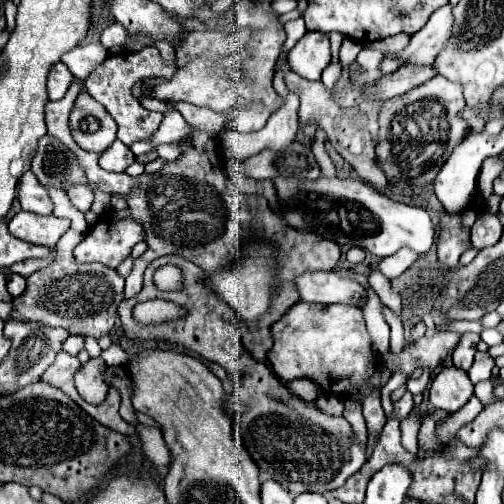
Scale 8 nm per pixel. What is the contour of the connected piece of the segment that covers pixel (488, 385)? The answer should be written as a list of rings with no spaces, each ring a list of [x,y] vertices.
[[[484,380],[484,382],[478,382],[478,384],[476,384],[476,390],[474,390],[474,394],[476,394],[476,396],[482,400],[482,404],[486,406],[486,404],[494,402],[492,390],[494,390],[494,384],[492,384],[490,380]]]

